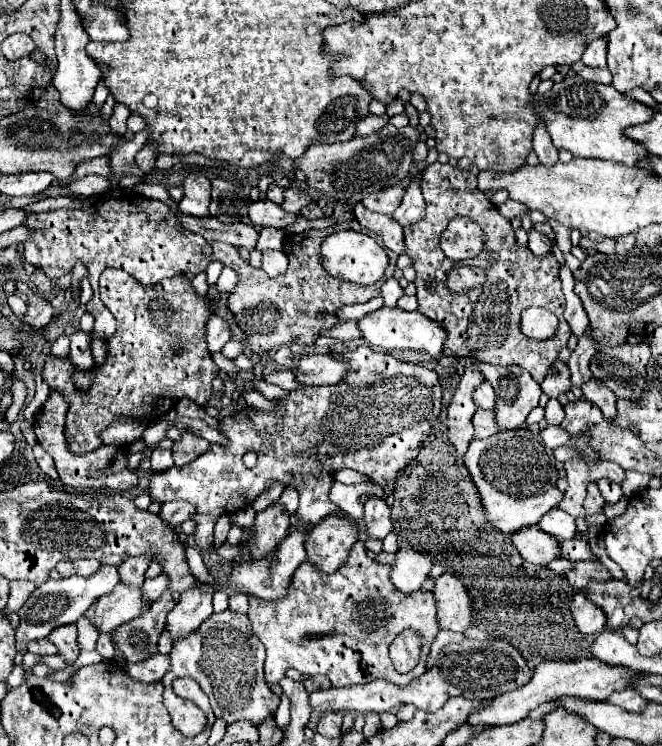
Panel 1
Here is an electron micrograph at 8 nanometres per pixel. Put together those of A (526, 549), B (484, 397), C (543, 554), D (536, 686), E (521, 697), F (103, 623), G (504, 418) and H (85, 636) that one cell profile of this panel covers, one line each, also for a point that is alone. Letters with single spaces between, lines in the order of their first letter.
A C
B
D E
F
G
H

